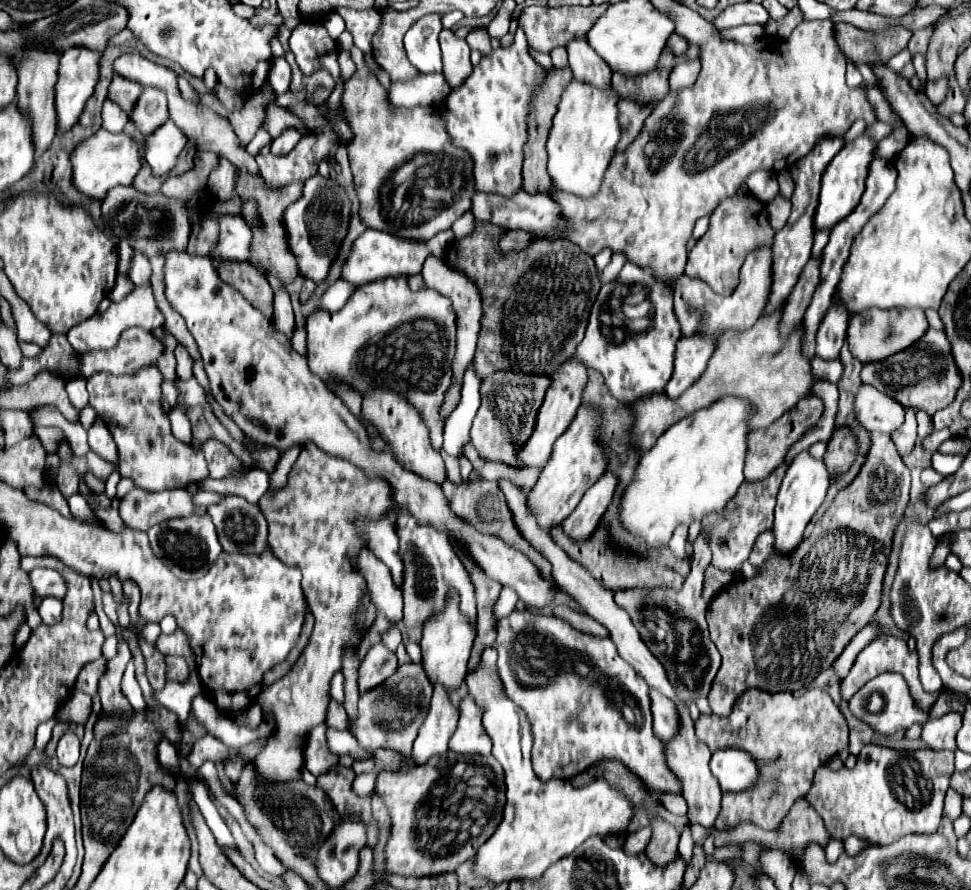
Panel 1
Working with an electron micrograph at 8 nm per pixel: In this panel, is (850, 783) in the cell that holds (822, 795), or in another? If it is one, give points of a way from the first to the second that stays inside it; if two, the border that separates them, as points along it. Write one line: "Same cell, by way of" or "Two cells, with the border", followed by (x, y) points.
Same cell, by way of (834, 780)

